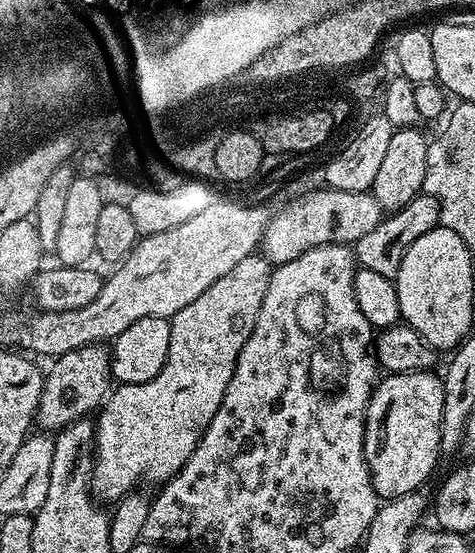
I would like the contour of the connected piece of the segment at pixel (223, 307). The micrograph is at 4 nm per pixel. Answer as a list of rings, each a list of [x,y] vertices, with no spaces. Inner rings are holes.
[[[260,253],[243,257],[243,261],[239,261],[231,273],[223,273],[223,277],[211,285],[211,289],[203,289],[203,293],[199,293],[191,305],[183,305],[183,309],[179,309],[179,313],[175,313],[169,320],[171,349],[163,369],[159,369],[151,381],[122,383],[110,390],[103,406],[96,412],[92,441],[92,446],[97,447],[97,456],[94,454],[91,459],[91,487],[98,500],[118,501],[140,488],[144,479],[161,485],[179,473],[179,469],[183,469],[191,453],[195,453],[215,413],[219,413],[219,405],[223,405],[223,393],[227,393],[227,385],[231,385],[239,353],[243,345],[247,345],[251,329],[255,329],[263,297],[267,297],[267,285],[273,276],[273,269],[274,264]]]

